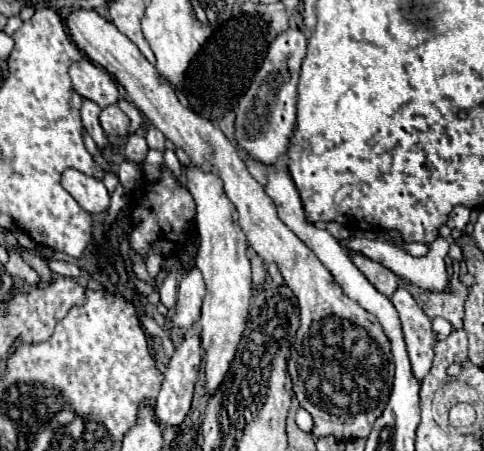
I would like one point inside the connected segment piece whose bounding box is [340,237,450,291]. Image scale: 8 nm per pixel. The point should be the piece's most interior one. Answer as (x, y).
(429, 272)

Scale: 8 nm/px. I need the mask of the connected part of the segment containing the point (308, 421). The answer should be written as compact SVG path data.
M298 407L298 411L296 411L296 425L302 429L302 431L306 431L306 433L310 433L310 429L312 429L312 417L310 417L310 413L306 411L306 409L302 409L302 407Z

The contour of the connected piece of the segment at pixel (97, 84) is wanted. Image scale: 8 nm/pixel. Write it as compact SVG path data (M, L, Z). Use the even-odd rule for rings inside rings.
M82 59L70 67L70 77L78 95L94 101L98 107L118 103L118 87L110 73L88 59Z

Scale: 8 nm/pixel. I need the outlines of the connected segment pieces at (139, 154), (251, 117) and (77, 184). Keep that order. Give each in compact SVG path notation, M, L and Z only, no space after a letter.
M138 133L130 135L128 141L126 141L126 147L124 147L124 153L126 153L128 161L140 163L140 161L146 157L146 153L148 153L146 137L144 137L144 135L138 135Z
M288 27L284 33L276 35L270 45L270 55L266 55L244 99L240 99L236 113L236 141L254 161L276 163L288 149L288 139L296 125L296 85L306 55L306 43L308 37L300 27Z
M66 169L62 173L62 187L88 213L102 213L110 205L110 195L102 181L96 177L88 177L76 169Z

